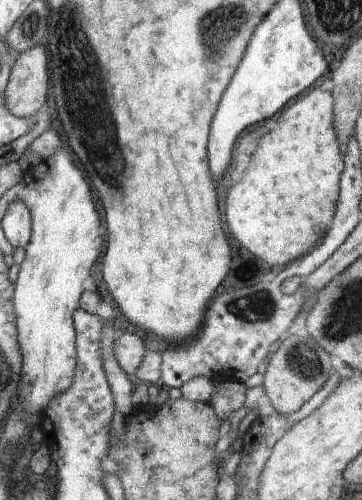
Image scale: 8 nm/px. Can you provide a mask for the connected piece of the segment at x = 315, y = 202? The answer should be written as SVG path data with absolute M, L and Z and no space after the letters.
M314 88L275 115L242 179L227 193L227 223L235 239L270 267L287 266L326 236L340 196L344 155L334 126L331 92Z

